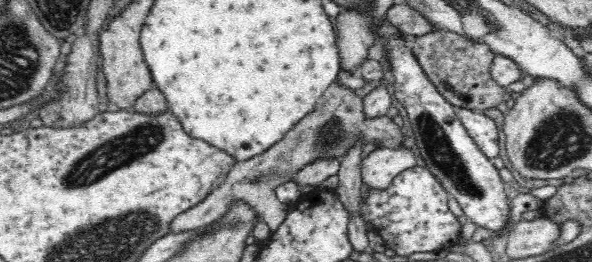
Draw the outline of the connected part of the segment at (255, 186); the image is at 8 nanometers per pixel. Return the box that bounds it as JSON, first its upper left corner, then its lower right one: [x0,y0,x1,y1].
[167,78,402,234]

